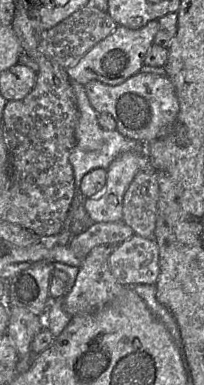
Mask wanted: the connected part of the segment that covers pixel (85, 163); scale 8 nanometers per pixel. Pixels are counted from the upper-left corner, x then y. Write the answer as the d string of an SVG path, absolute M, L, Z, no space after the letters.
M71 79L70 84L75 94L78 109L78 122L75 131L76 143L69 156L69 162L73 169L76 187L74 196L75 201L68 212L64 224L64 229L68 229L67 232L71 234L70 224L74 218L82 224L88 224L87 228L94 223L84 207L84 201L86 198L79 192L79 186L84 175L96 168L107 170L111 163L125 152L146 152L145 144L147 143L127 138L117 130L103 129L98 123L99 113L97 113L97 111L92 107L87 97L85 86Z

